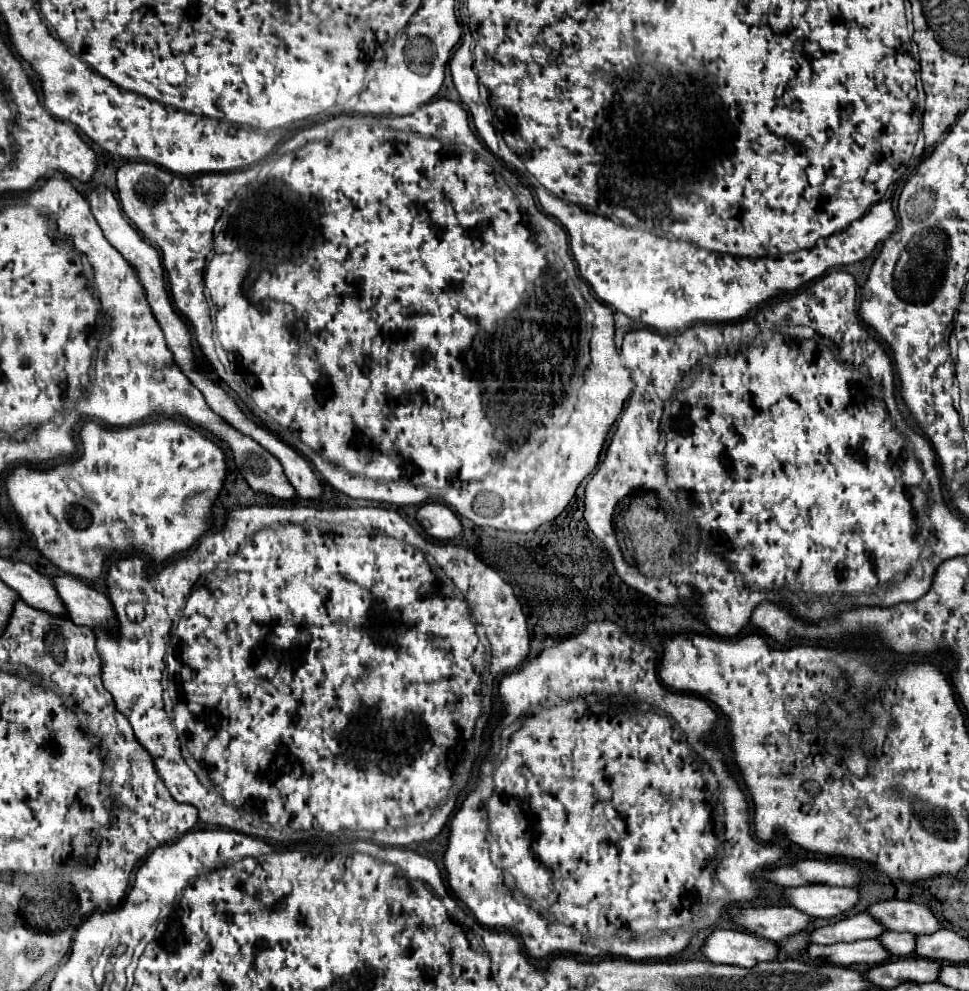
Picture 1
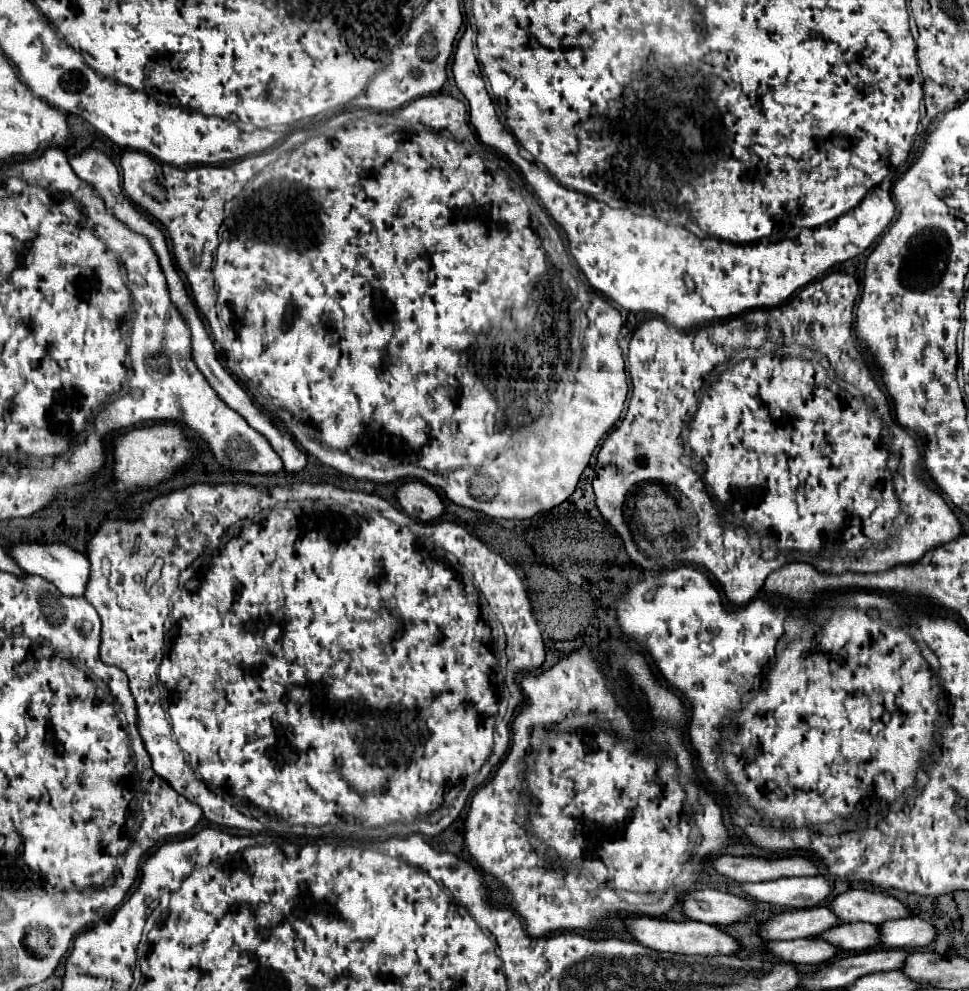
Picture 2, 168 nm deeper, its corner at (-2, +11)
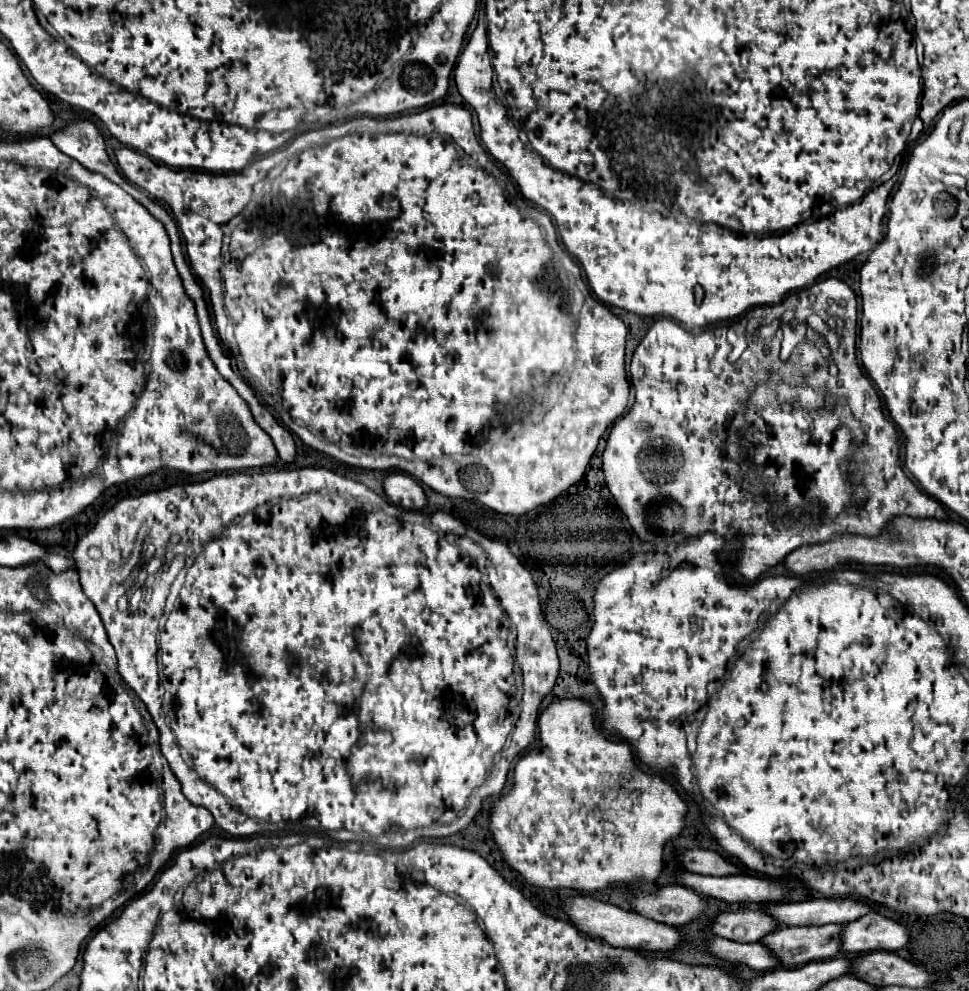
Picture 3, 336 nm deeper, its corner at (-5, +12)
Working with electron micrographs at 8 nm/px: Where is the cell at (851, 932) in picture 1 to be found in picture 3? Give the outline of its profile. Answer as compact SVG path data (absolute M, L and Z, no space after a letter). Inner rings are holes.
M732 911L732 913L722 913L714 925L712 931L718 937L740 941L740 943L752 943L760 941L768 933L774 933L780 923L772 921L774 917L764 913L764 911Z

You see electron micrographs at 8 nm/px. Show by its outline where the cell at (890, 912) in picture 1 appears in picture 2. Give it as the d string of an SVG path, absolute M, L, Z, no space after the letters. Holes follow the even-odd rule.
M863 888L847 890L839 894L829 904L829 908L841 922L879 924L879 922L887 922L893 918L897 920L897 918L909 916L909 910L897 898L885 892L863 890Z

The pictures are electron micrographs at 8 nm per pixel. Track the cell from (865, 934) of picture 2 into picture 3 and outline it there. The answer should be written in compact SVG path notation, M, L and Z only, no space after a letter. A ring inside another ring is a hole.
M804 925L780 927L762 941L780 957L782 963L804 965L830 959L842 953L842 925Z

